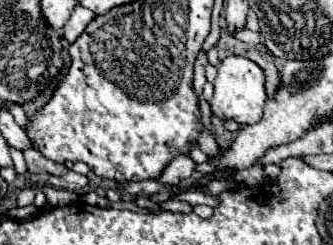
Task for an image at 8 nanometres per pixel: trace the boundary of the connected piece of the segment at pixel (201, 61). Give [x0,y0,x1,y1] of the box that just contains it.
[193,50,209,96]

